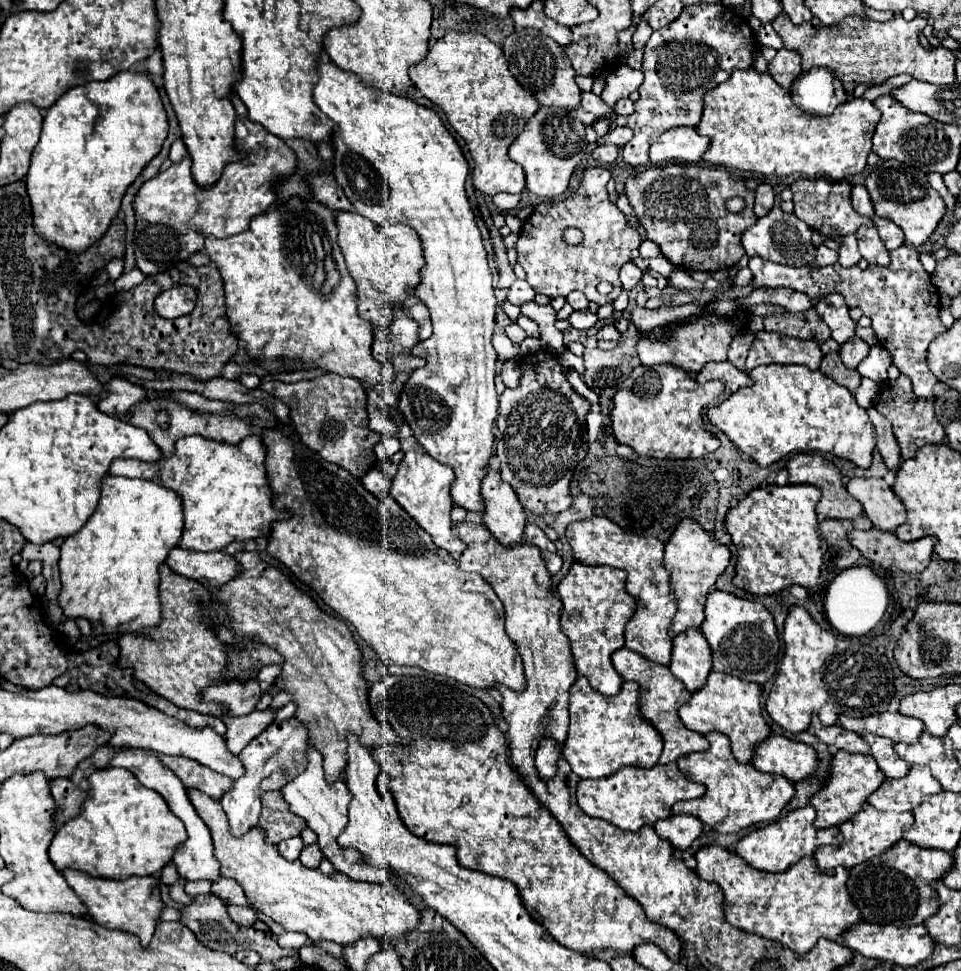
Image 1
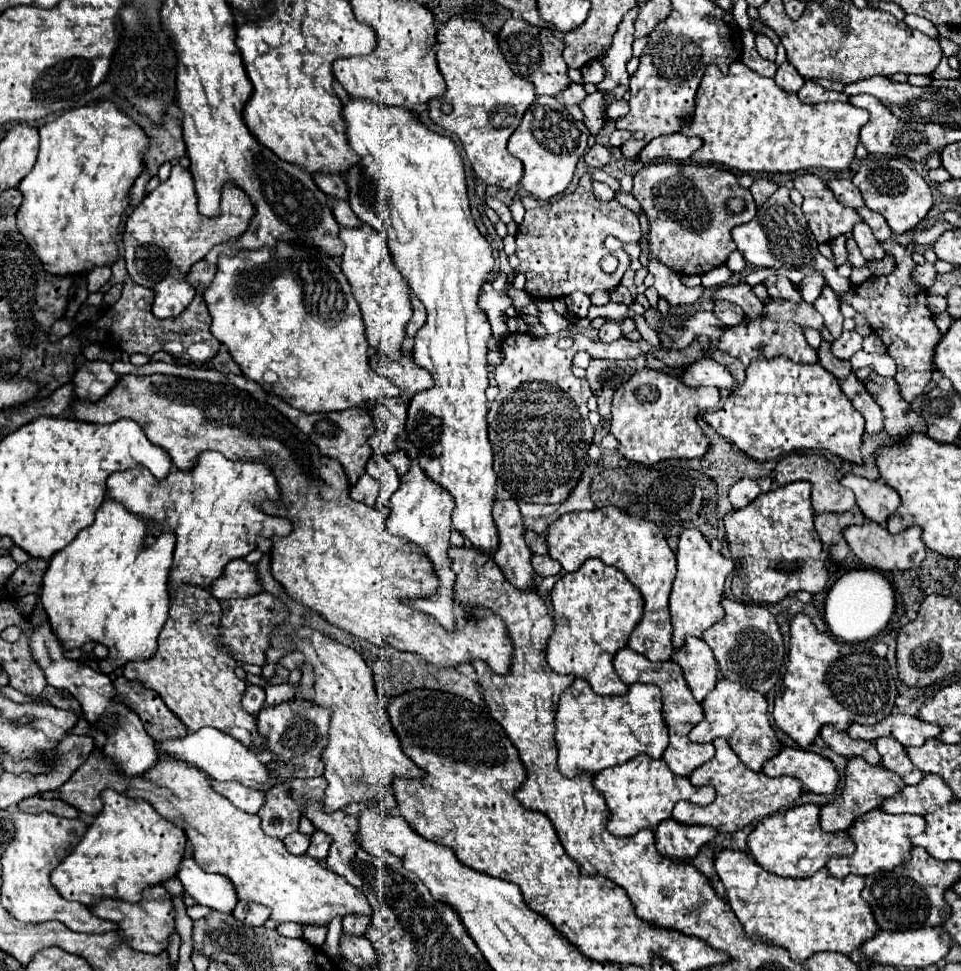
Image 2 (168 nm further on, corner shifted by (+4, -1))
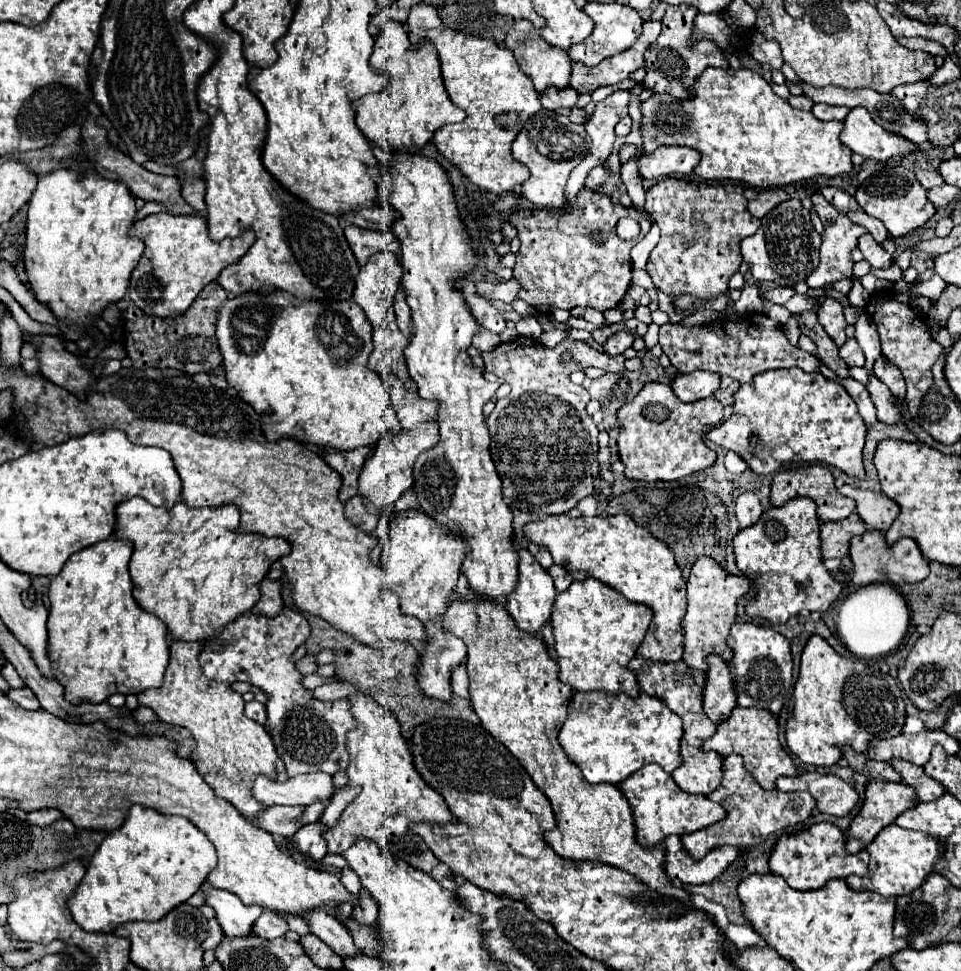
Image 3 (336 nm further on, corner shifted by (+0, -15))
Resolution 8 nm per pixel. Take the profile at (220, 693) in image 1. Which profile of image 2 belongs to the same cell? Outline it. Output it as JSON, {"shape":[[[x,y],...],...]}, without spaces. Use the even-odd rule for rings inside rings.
{"shape":[[[248,685],[244,697],[242,697],[242,707],[246,709],[246,713],[258,713],[262,709],[262,701],[264,701],[264,689],[260,685]]]}

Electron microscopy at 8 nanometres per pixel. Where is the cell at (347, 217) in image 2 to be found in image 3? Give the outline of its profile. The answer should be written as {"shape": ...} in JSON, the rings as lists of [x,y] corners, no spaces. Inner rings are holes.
{"shape":[[[346,225],[344,233],[346,233],[350,249],[356,255],[360,265],[364,265],[370,255],[384,251],[394,241],[392,233],[370,231],[370,229],[362,229],[362,227],[356,227],[356,225]]]}

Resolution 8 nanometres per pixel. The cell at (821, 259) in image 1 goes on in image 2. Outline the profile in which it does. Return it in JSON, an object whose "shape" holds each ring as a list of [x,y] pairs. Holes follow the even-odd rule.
{"shape":[[[836,237],[834,241],[830,241],[830,249],[832,249],[832,257],[834,257],[834,265],[840,267],[848,261],[848,253],[846,253],[846,237]]]}

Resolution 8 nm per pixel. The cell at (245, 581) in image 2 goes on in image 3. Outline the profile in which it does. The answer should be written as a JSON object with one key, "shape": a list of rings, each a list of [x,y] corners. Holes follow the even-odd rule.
{"shape":[[[264,579],[260,583],[260,591],[262,591],[262,599],[256,603],[256,607],[252,609],[252,613],[266,615],[266,617],[276,617],[284,609],[282,585],[278,581]]]}

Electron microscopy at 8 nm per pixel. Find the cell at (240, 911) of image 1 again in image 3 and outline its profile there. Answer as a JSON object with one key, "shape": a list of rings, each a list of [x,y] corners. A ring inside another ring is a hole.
{"shape":[[[264,911],[258,921],[254,923],[254,935],[262,937],[262,939],[274,939],[274,937],[282,937],[288,931],[288,923],[272,913],[272,911]]]}

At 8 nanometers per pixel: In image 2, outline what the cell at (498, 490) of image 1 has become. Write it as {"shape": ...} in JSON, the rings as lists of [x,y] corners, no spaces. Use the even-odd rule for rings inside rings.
{"shape":[[[496,499],[492,509],[498,527],[498,549],[494,551],[494,561],[502,569],[504,577],[526,589],[534,583],[534,569],[530,565],[532,551],[524,543],[524,521],[514,499]]]}

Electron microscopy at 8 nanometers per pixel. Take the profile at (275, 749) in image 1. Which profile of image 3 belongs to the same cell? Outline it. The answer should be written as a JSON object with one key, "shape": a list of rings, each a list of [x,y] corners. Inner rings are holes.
{"shape":[[[284,609],[274,619],[248,613],[230,623],[214,645],[200,653],[200,667],[208,679],[228,685],[244,681],[266,693],[266,731],[272,735],[276,753],[284,761],[290,777],[312,771],[334,775],[346,769],[350,763],[346,735],[356,727],[350,701],[320,701],[302,685],[302,673],[296,669],[292,655],[308,637],[310,625],[300,611]]]}

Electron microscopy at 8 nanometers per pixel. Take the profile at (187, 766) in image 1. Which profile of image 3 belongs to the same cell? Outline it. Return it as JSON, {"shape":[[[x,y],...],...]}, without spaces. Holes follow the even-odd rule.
{"shape":[[[272,805],[258,815],[256,825],[268,831],[270,835],[274,835],[276,841],[280,841],[282,837],[292,837],[302,827],[302,823],[298,823],[302,813],[304,813],[304,807]]]}

